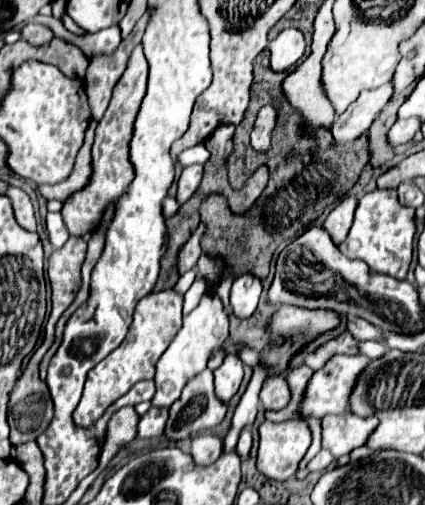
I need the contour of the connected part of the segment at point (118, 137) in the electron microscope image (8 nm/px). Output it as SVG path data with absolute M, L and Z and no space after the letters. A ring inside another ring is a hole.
M136 45L136 49L132 51L132 55L128 59L126 71L122 73L120 81L116 83L116 87L112 91L110 105L96 127L96 139L92 145L92 169L94 169L92 179L82 191L74 193L62 207L64 223L70 231L70 235L74 235L74 237L88 235L90 229L94 227L94 223L100 219L104 207L108 203L116 201L128 189L128 185L132 181L134 169L128 159L128 143L132 139L132 127L134 127L136 113L140 109L140 101L144 99L144 93L146 93L146 81L148 81L148 63L142 53L142 45Z

